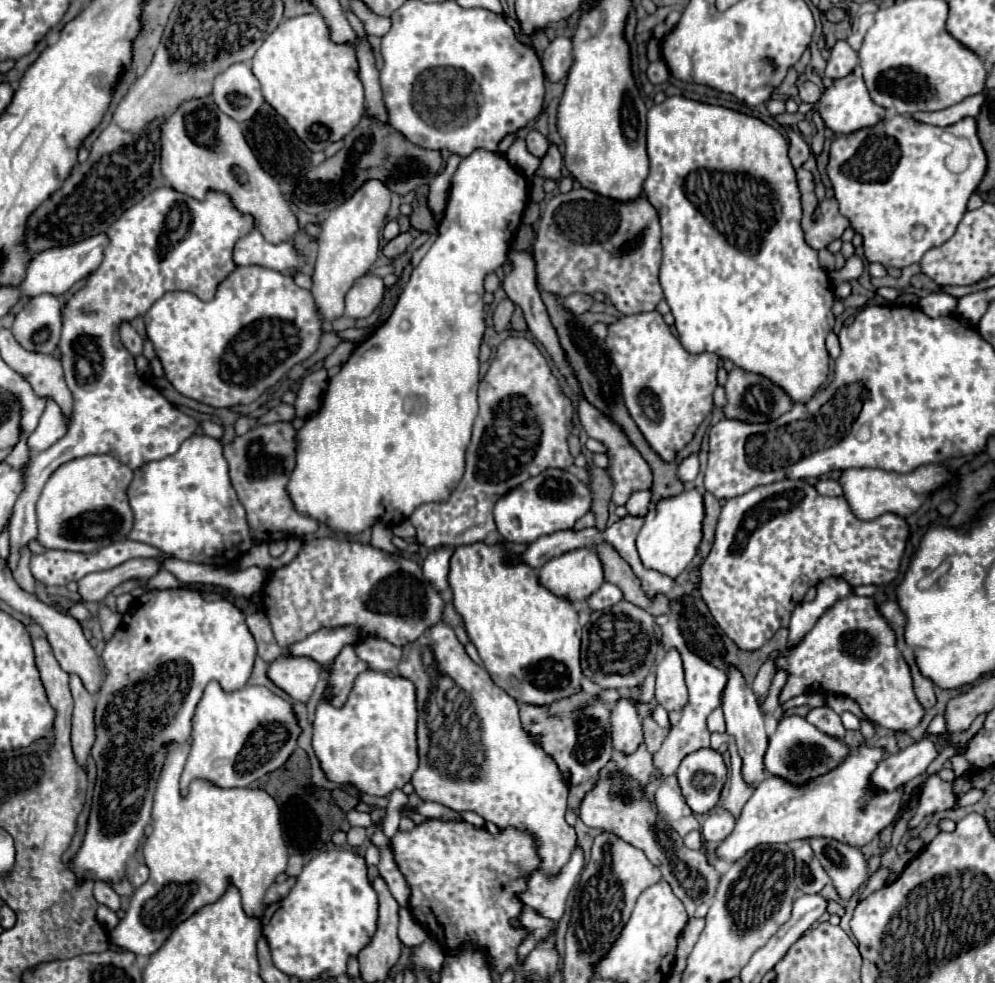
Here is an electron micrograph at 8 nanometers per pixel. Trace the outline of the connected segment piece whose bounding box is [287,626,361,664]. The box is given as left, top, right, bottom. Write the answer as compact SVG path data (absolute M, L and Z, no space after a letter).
M341 626L341 628L325 628L317 634L311 634L309 638L293 644L287 648L293 656L309 656L319 664L331 662L337 658L343 646L355 644L359 640L359 628L357 626Z

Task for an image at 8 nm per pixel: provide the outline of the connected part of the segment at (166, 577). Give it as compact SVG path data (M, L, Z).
M159 570L159 574L147 582L147 588L151 588L151 590L153 588L179 588L179 586L181 586L181 582L167 570Z

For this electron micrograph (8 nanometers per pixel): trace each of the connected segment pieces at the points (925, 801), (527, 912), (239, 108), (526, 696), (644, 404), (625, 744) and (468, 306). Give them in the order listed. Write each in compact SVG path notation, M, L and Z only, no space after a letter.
M938 775L929 776L923 785L917 810L909 820L907 828L913 830L925 816L949 810L953 808L953 804L955 804L955 796L951 794L951 782L943 781Z
M525 906L523 908L523 914L519 916L519 920L513 920L515 926L521 926L527 930L527 938L521 942L519 946L519 962L523 962L523 958L529 954L529 950L533 950L533 946L543 940L543 938L549 938L555 934L555 926L553 922L549 922L547 918L541 918L533 908Z
M235 62L225 72L217 74L211 96L219 110L237 122L249 120L265 102L259 80L245 62Z
M477 542L477 544L469 544L469 546L459 546L451 558L451 570L449 570L449 586L453 590L453 604L455 604L455 610L461 614L463 618L463 624L465 624L465 630L469 634L469 640L477 646L477 652L479 652L479 658L485 666L485 670L489 672L491 680L503 688L511 698L515 698L517 702L525 702L525 704L535 704L535 706L543 706L543 704L553 704L557 700L563 700L571 694L577 694L581 690L581 680L583 680L583 672L581 672L581 636L582 627L577 620L577 612L573 610L571 602L569 600L563 600L555 594L551 594L549 590L545 590L539 580L537 580L537 574L533 572L533 568L529 566L505 566L501 562L501 558L505 558L505 554L511 554L507 552L501 544L495 544L495 546L487 546L483 542Z
M659 312L623 316L607 326L605 344L619 370L621 394L631 418L651 444L651 448L671 462L685 448L699 424L713 408L713 390L717 386L717 354L689 354L665 324Z
M621 696L611 708L611 738L613 748L623 754L631 754L643 742L641 716L637 714L635 704Z
M475 150L473 154L461 158L455 174L451 176L451 192L445 206L445 214L439 222L439 234L437 240L431 244L429 252L423 256L423 260L413 268L409 282L405 284L395 310L387 318L383 326L379 326L341 366L341 372L329 380L329 390L325 394L321 410L311 416L305 426L297 434L297 466L289 480L289 496L293 498L297 510L305 510L305 514L313 514L319 522L327 524L339 534L359 534L365 528L373 526L375 522L385 522L387 526L395 526L401 520L409 518L413 510L425 502L445 502L449 494L455 490L459 478L463 478L465 470L465 450L471 440L471 426L477 416L477 386L479 386L479 346L485 332L485 304L483 304L483 278L489 272L495 272L507 258L509 244L513 238L513 232L521 224L523 210L527 206L527 190L529 182L527 178L517 172L505 156L489 150Z

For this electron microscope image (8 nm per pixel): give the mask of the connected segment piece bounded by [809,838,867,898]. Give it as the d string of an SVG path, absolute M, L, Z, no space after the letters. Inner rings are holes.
M811 838L809 844L811 844L817 860L821 862L825 872L833 880L841 898L849 898L867 880L867 860L861 854L861 850L857 850L853 846L845 846L841 842L833 842L831 838Z

